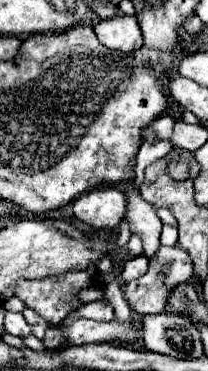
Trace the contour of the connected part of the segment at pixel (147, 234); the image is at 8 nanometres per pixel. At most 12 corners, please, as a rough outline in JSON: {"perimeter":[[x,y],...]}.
{"perimeter":[[128,190],[130,230],[144,242],[144,256],[160,248],[162,222],[154,206]]}

